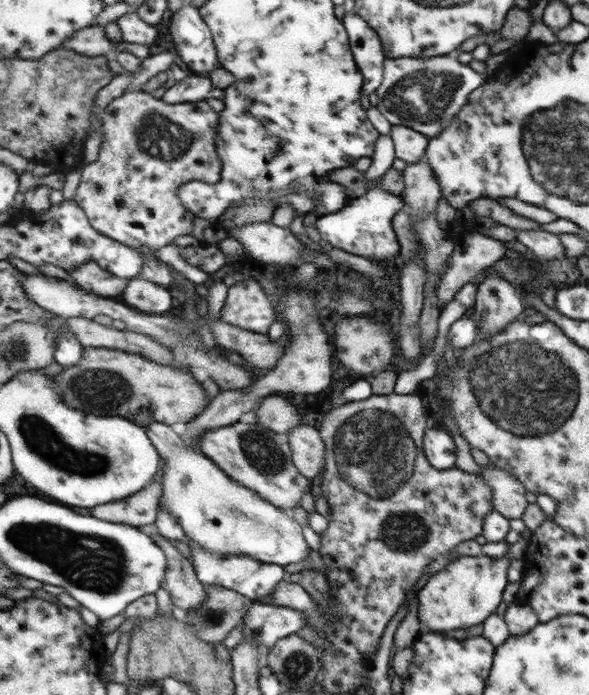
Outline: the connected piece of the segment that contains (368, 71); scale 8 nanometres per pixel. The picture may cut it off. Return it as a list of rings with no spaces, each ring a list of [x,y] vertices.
[[[354,12],[344,14],[346,31],[350,35],[350,46],[353,47],[353,55],[357,61],[357,66],[361,69],[364,75],[364,94],[368,96],[372,94],[382,82],[383,79],[383,64],[386,55],[381,45],[380,37],[360,16]]]

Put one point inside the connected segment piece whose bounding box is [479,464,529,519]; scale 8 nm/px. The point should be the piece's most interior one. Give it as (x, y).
(509, 494)

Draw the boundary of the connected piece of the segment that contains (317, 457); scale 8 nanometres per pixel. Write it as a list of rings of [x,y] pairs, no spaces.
[[[308,424],[298,425],[286,435],[293,449],[293,462],[308,479],[320,476],[325,470],[326,447],[320,431]]]

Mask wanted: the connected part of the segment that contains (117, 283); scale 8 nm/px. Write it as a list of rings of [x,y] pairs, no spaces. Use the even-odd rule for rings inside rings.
[[[95,262],[79,266],[77,270],[70,270],[69,273],[81,288],[109,298],[123,295],[132,281],[117,277]]]

